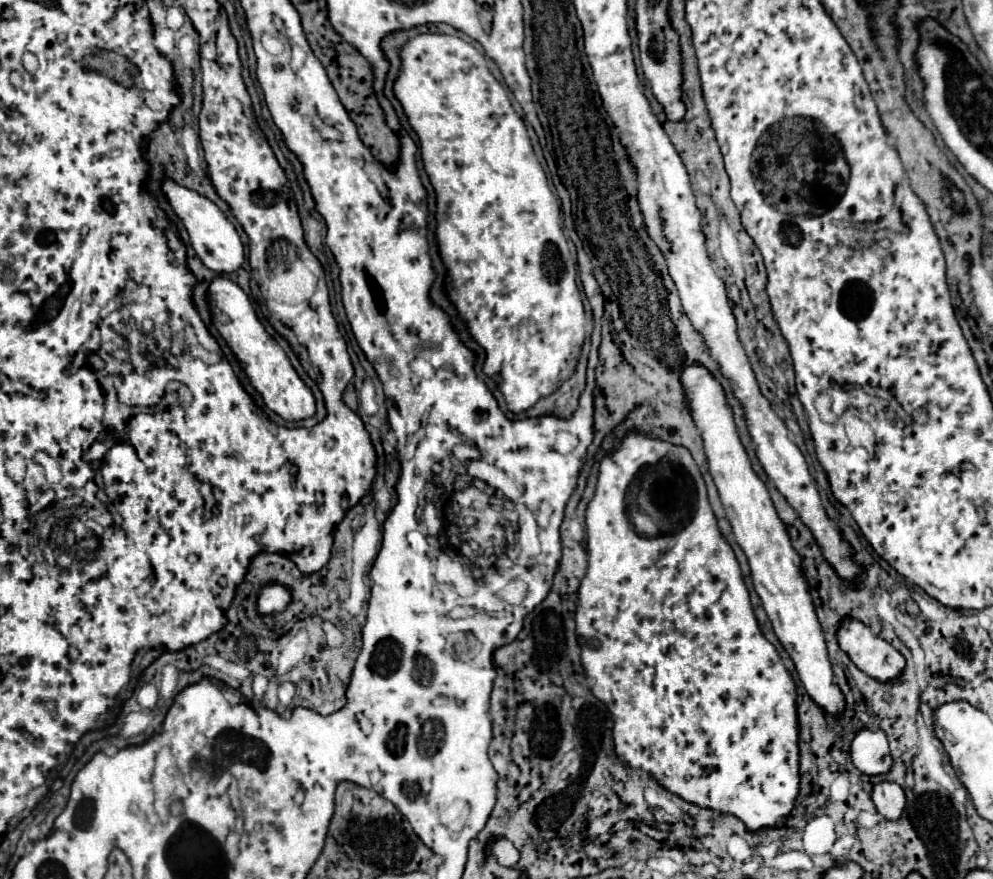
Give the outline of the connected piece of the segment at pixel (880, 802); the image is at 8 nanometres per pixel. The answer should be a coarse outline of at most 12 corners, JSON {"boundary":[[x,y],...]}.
{"boundary":[[894,782],[874,786],[872,800],[886,820],[898,820],[906,806]]}

